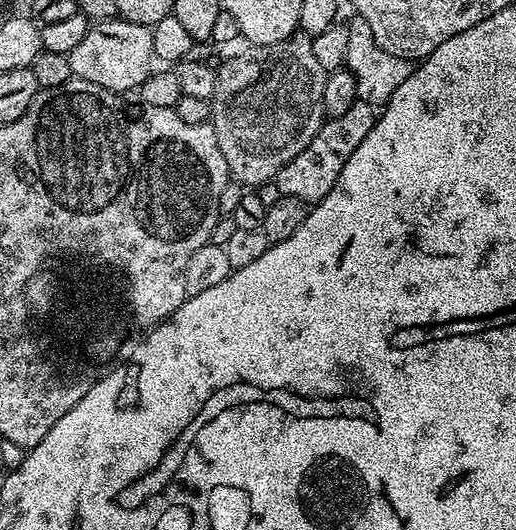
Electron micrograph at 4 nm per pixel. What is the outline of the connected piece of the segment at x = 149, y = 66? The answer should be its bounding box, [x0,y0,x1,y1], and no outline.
[69,17,155,92]

